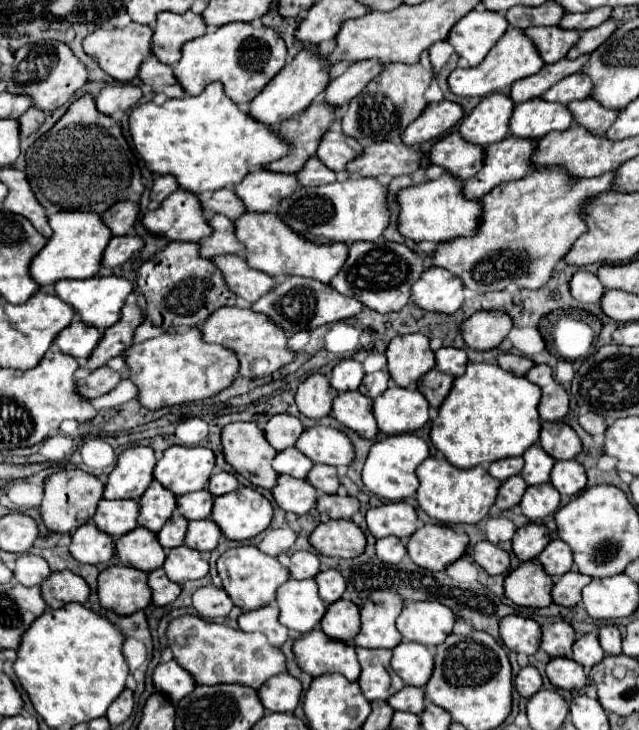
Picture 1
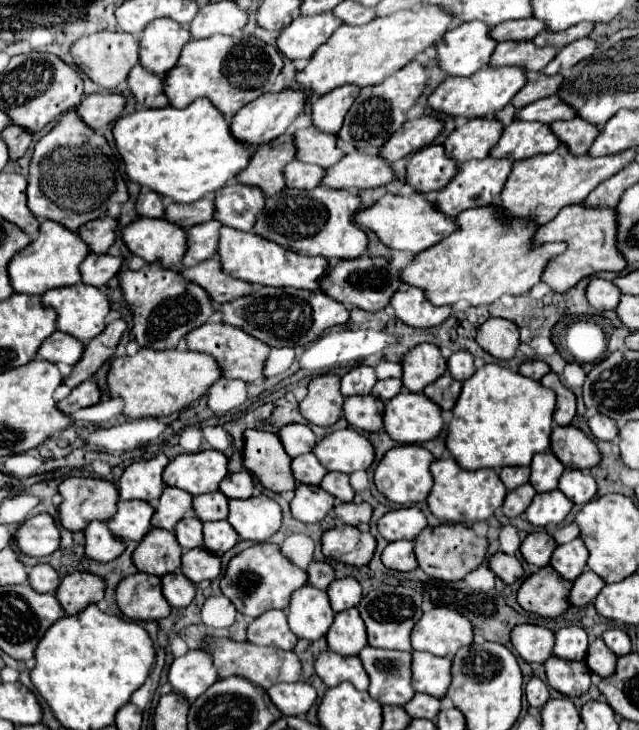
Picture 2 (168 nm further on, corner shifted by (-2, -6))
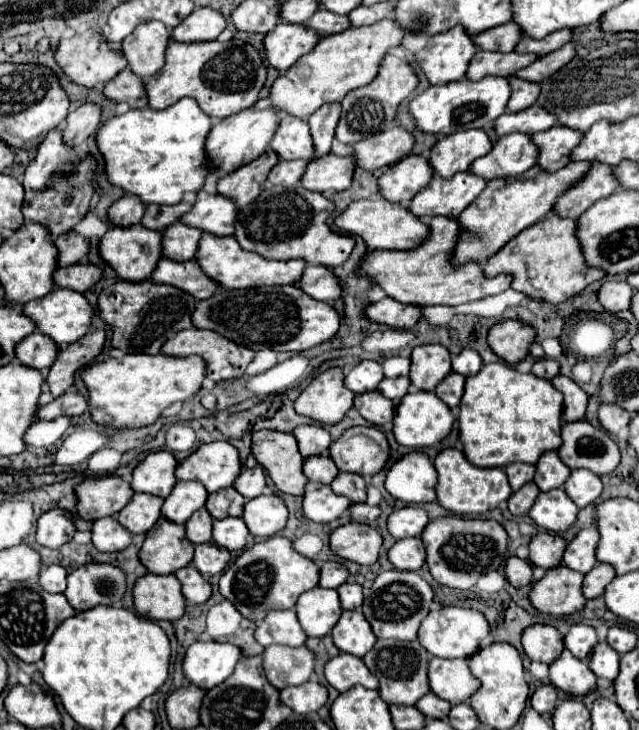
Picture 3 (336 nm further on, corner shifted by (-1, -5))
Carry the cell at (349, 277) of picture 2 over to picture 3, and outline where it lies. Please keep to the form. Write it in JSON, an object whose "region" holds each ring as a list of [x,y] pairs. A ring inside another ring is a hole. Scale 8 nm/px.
{"region":[[[310,263],[306,267],[306,271],[302,275],[302,281],[300,281],[300,287],[308,295],[312,295],[314,299],[324,301],[324,303],[334,303],[346,291],[332,269],[316,265],[316,263]]]}

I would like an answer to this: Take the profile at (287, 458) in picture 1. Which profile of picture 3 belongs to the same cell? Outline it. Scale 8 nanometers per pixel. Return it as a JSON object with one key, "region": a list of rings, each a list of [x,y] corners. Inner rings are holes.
{"region":[[[328,455],[306,457],[304,465],[302,465],[302,471],[310,481],[318,481],[318,483],[332,483],[332,479],[338,473],[336,465],[332,463],[332,459]]]}

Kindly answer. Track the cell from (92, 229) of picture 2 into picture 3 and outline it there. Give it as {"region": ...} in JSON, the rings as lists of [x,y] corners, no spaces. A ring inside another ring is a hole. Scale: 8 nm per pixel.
{"region":[[[68,231],[60,237],[56,237],[56,247],[60,251],[60,265],[68,267],[74,263],[80,263],[88,257],[90,253],[90,239],[76,233],[76,231]]]}

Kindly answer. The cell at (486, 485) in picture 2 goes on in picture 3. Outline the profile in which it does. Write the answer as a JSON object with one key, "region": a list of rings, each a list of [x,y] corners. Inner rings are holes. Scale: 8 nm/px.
{"region":[[[444,449],[436,455],[434,467],[438,471],[438,483],[436,483],[436,501],[444,509],[456,513],[456,515],[482,515],[490,509],[496,509],[498,503],[506,501],[512,495],[512,489],[508,485],[508,479],[504,475],[504,469],[480,469],[468,463],[464,453],[460,449]]]}

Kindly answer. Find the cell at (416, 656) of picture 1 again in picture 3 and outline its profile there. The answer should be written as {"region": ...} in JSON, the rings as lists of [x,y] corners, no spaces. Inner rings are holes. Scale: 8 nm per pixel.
{"region":[[[432,657],[428,665],[428,685],[432,693],[436,693],[440,699],[448,703],[464,703],[466,699],[470,699],[472,691],[476,691],[480,683],[472,679],[466,659]]]}

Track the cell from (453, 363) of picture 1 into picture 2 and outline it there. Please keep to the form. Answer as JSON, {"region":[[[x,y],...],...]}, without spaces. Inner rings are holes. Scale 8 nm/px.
{"region":[[[459,350],[459,352],[453,352],[451,358],[447,360],[447,366],[449,366],[449,374],[459,380],[459,382],[465,382],[469,376],[473,376],[475,372],[475,364],[473,364],[473,354],[465,352],[465,350]]]}

